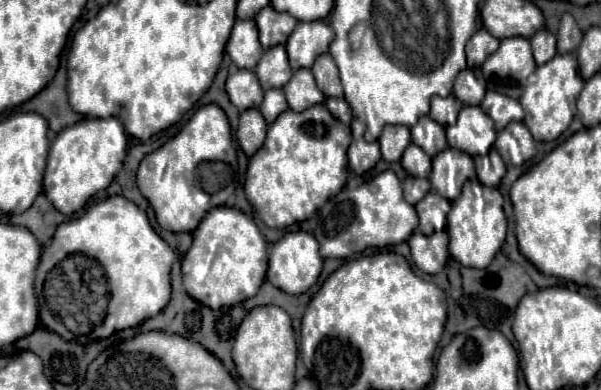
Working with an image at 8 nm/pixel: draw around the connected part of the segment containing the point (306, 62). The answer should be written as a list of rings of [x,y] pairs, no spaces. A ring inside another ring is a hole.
[[[300,21],[286,43],[292,71],[302,69],[302,67],[312,67],[312,61],[316,61],[318,55],[328,51],[328,45],[332,39],[334,39],[334,33],[328,23],[324,21],[302,23]]]

